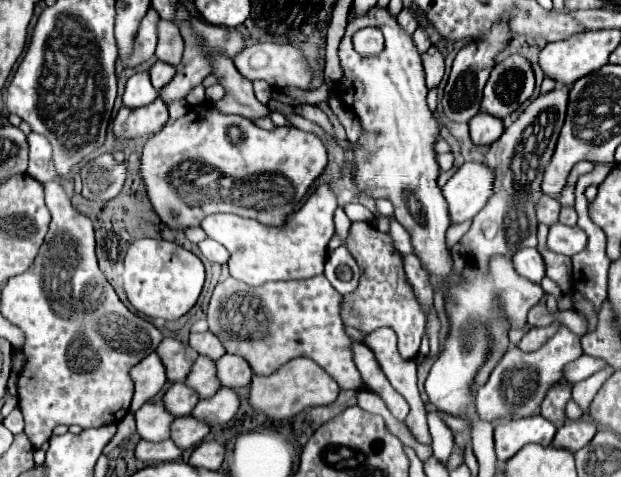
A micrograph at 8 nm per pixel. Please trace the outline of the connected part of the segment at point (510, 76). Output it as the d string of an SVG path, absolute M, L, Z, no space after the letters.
M508 56L496 64L484 88L482 110L504 118L518 110L534 94L534 70L524 56Z

